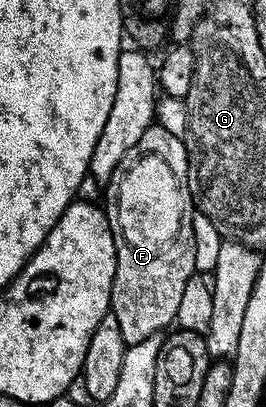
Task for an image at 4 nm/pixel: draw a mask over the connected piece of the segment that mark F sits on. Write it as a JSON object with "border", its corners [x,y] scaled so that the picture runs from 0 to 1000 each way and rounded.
{"border":[[[579,302],[534,332],[534,342],[519,342],[519,351],[504,351],[504,361],[489,361],[489,371],[474,371],[474,381],[459,381],[444,410],[429,410],[429,430],[414,430],[414,440],[387,457],[391,494],[383,491],[383,511],[395,528],[406,531],[406,545],[429,577],[429,607],[436,609],[436,663],[429,666],[429,695],[421,698],[421,747],[414,764],[429,774],[429,784],[444,784],[444,803],[459,803],[459,833],[470,850],[519,845],[583,818],[617,818],[635,806],[628,799],[643,801],[658,791],[699,695],[741,668],[737,563],[722,555],[729,506],[722,501],[722,472],[707,467],[711,432],[707,359],[695,339],[669,332],[639,332],[639,322],[624,322],[609,310]]]}

